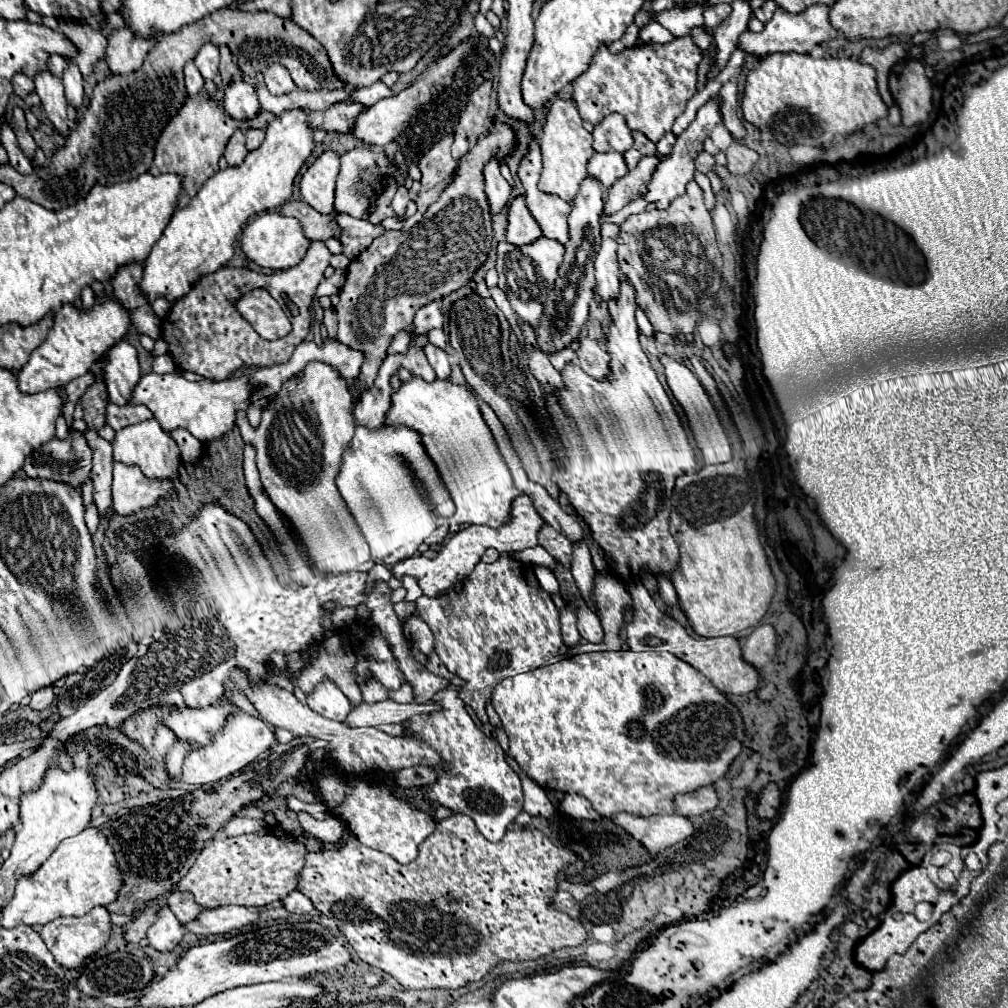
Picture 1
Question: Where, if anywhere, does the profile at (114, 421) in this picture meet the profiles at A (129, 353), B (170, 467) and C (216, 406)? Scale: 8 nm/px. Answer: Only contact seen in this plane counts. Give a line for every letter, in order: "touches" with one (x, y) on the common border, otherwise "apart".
A: touches (119, 405)
B: touches (134, 423)
C: touches (144, 405)

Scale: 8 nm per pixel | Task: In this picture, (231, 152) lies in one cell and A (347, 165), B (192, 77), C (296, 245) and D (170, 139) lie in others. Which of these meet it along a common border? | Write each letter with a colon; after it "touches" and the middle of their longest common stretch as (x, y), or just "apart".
A: apart
B: apart
C: apart
D: touches (230, 137)

